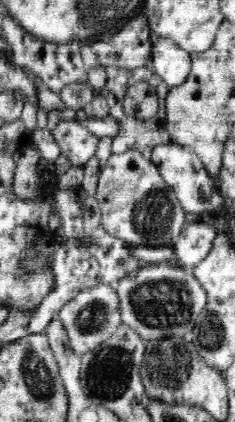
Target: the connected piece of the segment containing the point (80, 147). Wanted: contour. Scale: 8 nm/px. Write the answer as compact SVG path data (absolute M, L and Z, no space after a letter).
M61 119L51 133L61 148L61 153L67 155L73 166L84 167L97 151L99 138L76 119Z

